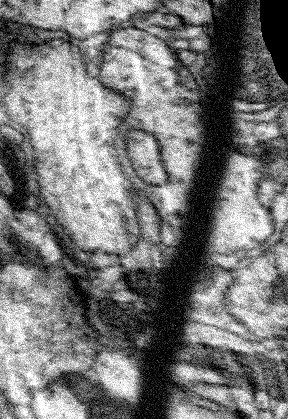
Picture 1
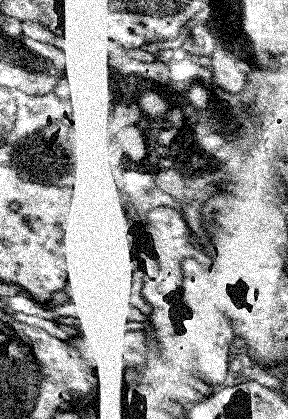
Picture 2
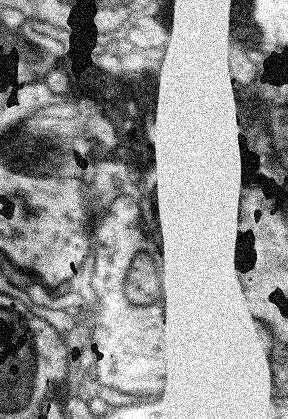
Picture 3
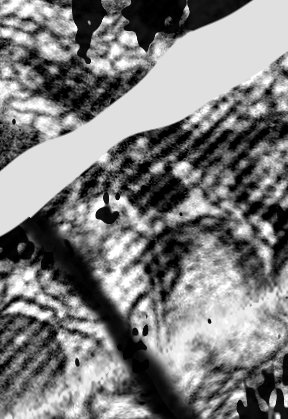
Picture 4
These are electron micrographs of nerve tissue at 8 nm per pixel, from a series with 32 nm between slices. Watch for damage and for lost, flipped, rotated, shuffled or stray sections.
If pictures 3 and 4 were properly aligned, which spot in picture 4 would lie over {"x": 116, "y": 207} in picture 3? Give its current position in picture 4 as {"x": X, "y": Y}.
{"x": 111, "y": 246}

